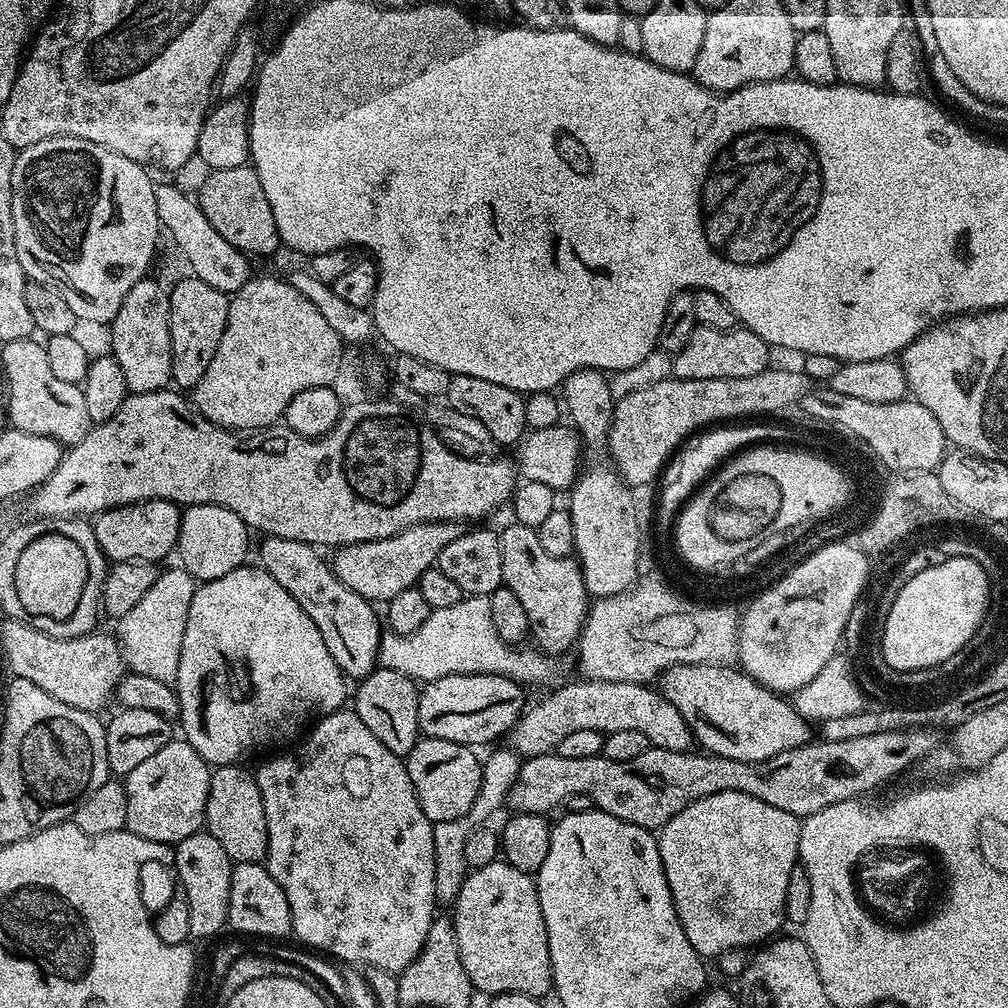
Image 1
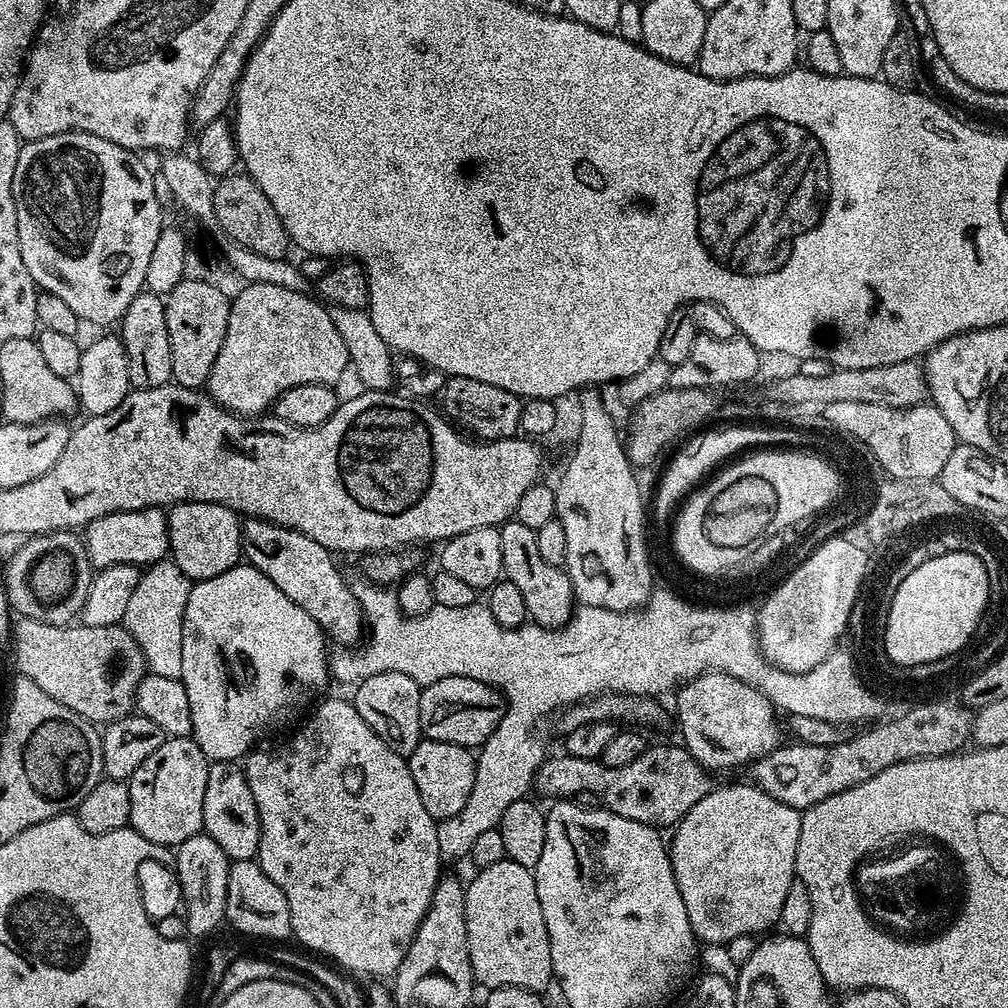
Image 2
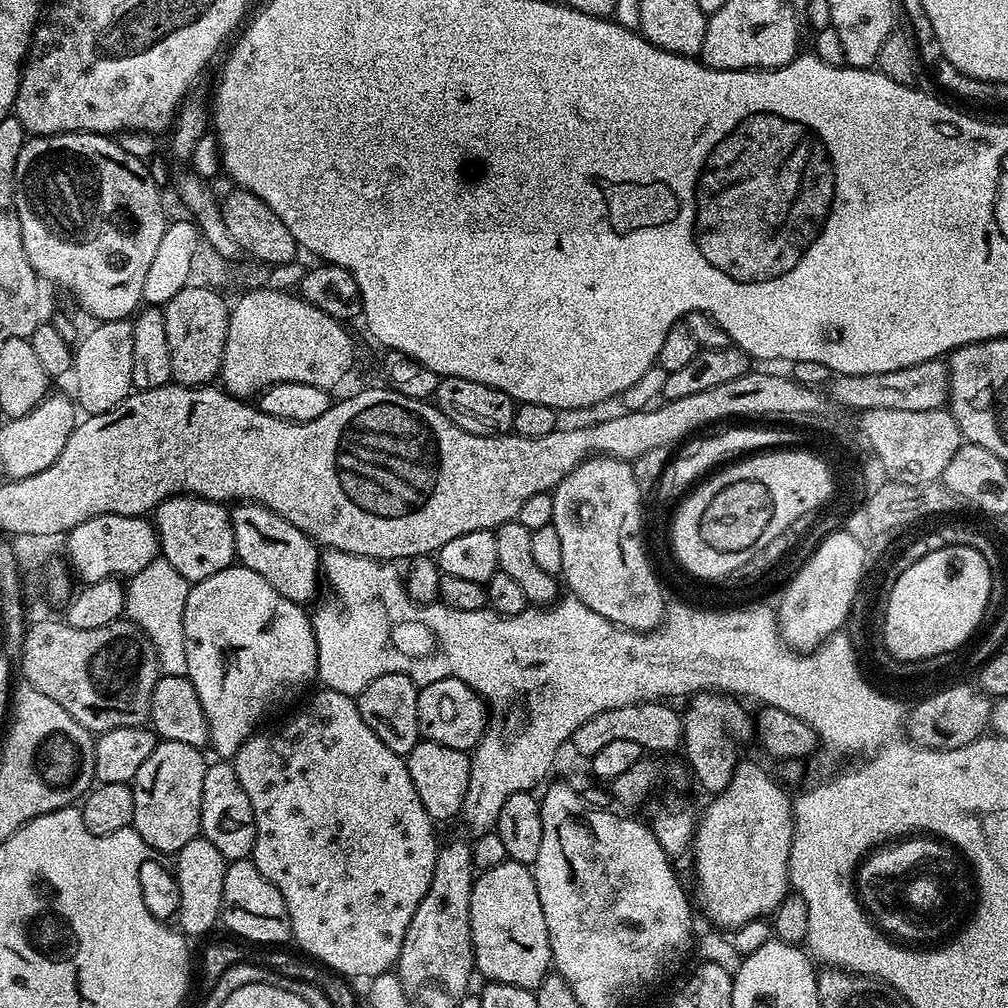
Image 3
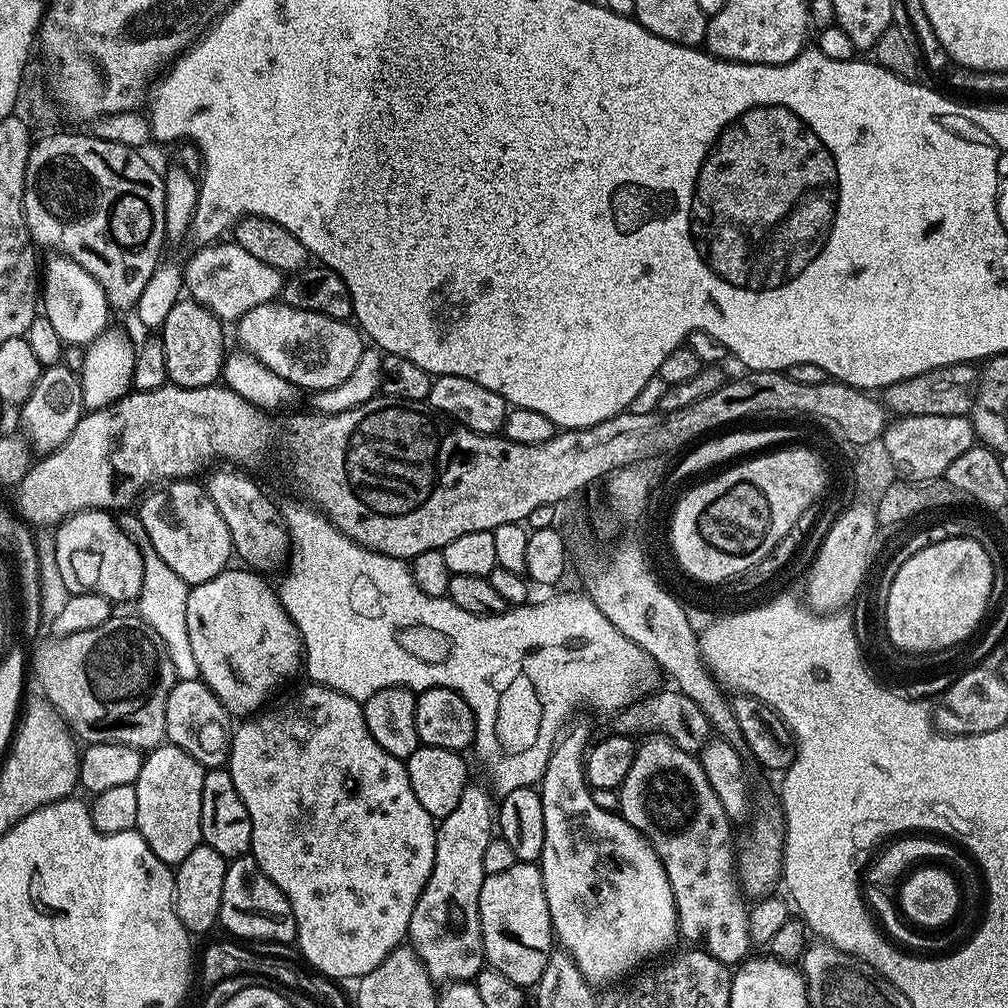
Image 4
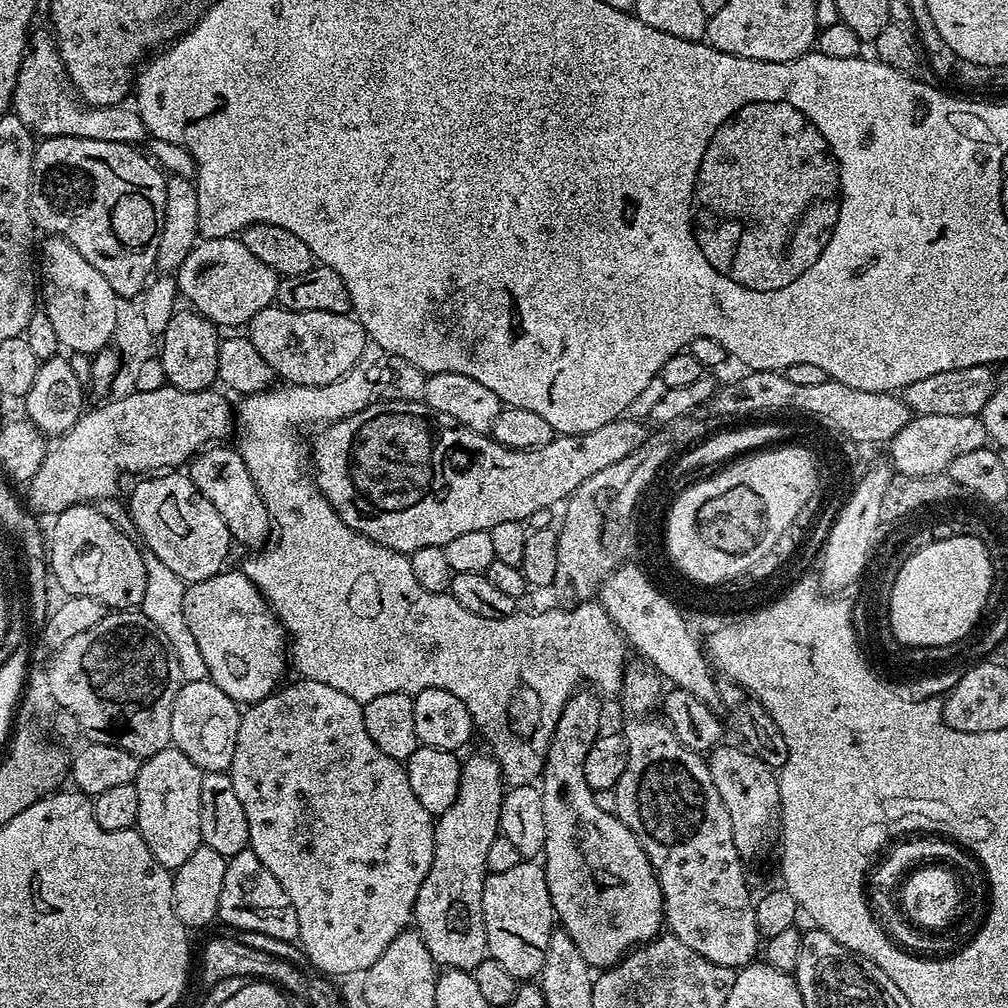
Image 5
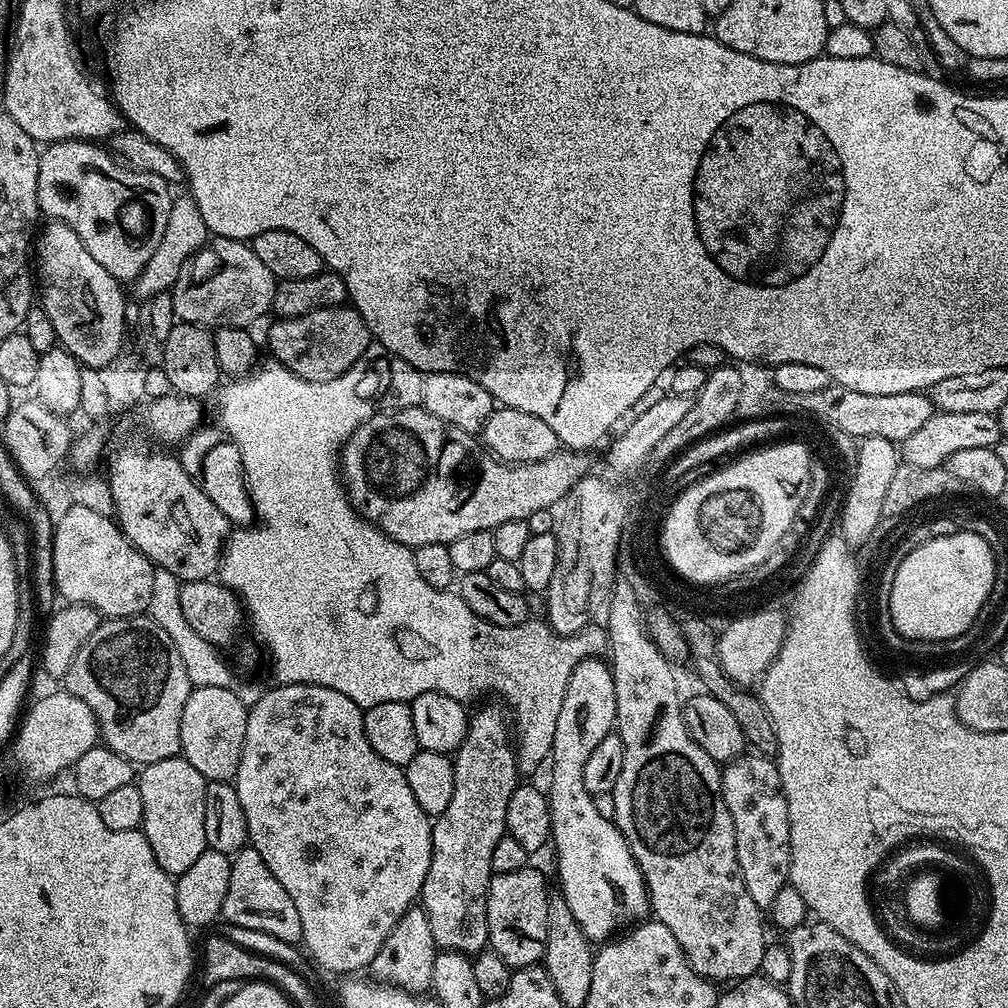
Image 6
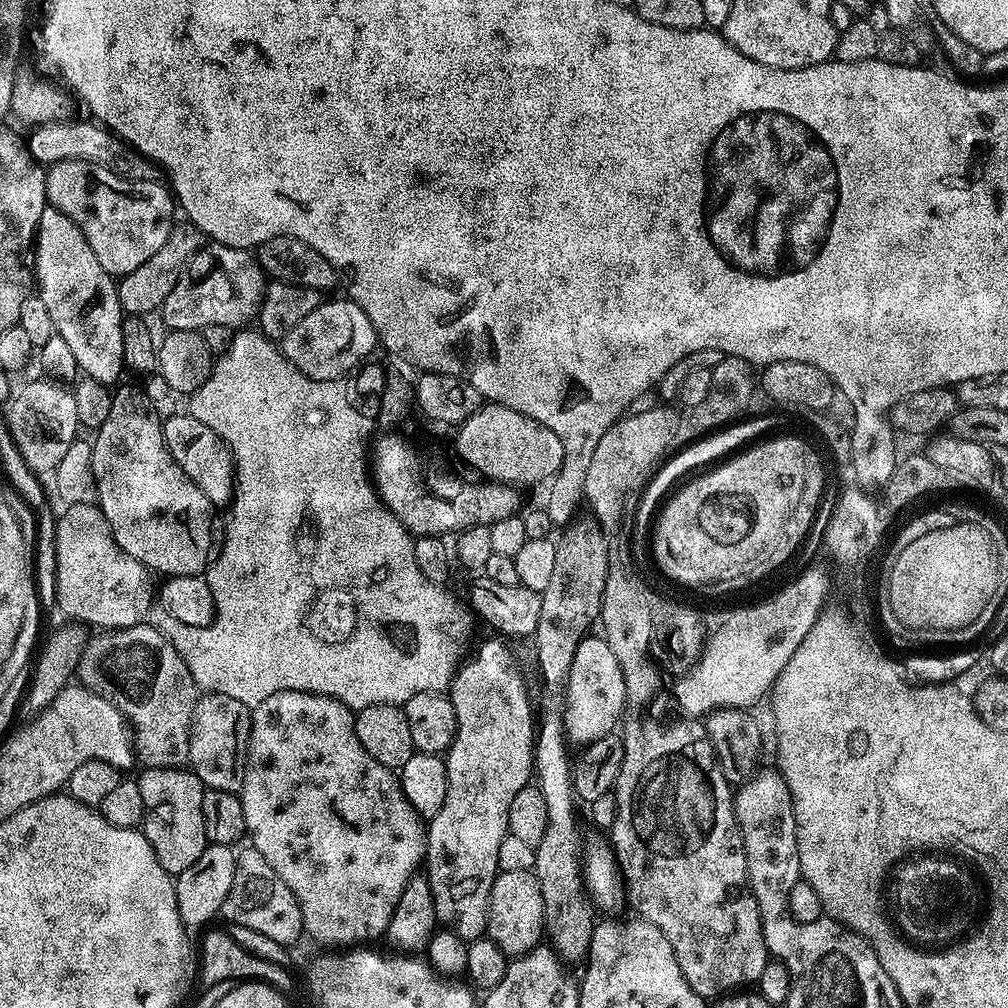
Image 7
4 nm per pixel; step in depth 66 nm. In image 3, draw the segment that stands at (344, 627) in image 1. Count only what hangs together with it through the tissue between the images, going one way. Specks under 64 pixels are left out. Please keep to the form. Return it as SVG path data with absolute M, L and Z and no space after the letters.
M240 502L231 509L232 529L234 530L234 546L236 547L235 559L243 567L254 570L254 574L262 574L274 590L278 590L286 598L290 598L295 604L307 605L307 600L312 600L322 588L322 552L319 547L298 526L294 526L286 518L274 514L266 506L255 502Z

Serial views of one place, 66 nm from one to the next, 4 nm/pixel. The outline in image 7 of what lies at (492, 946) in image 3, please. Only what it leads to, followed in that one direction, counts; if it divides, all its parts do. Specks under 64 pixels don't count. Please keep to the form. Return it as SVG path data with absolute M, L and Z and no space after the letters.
M499 871L492 883L488 899L487 935L504 951L505 956L515 958L526 956L541 947L546 936L542 890L536 881L535 871Z

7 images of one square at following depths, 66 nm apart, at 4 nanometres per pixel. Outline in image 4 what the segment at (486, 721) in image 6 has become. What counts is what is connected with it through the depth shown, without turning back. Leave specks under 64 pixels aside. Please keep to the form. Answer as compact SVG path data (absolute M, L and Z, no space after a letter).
M469 786L462 794L458 806L454 806L452 813L439 821L436 830L434 870L430 870L430 878L418 898L418 906L414 906L414 914L410 914L407 943L416 952L417 959L424 965L429 979L433 982L439 982L439 980L468 982L479 976L485 967L478 898L485 878L482 853L493 839L494 804L491 804L485 794L476 789L476 786Z

